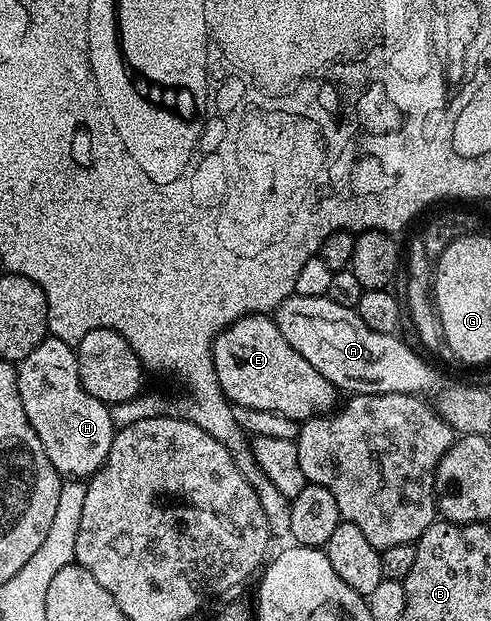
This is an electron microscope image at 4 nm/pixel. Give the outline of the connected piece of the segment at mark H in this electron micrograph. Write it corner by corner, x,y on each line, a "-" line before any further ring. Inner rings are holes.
54,336
45,337
26,359
18,362
16,382
22,399
22,407
26,411
26,419
30,419
30,427
42,439
42,447
46,447
46,459
64,479
88,479
98,472
110,455
112,441
116,438
117,426
112,424
112,411
103,405
86,387
82,387
82,379
78,379
78,359
73,346

